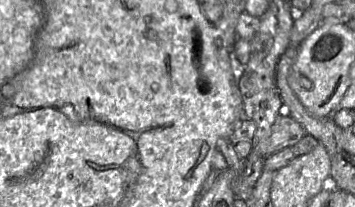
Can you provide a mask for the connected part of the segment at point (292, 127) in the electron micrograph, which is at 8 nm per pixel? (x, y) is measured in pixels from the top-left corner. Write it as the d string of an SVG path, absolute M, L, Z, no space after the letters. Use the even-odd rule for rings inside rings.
M281 112L271 128L269 138L254 148L254 153L266 159L274 153L295 145L306 132L302 125L286 112Z

